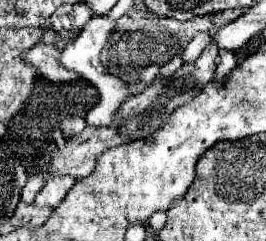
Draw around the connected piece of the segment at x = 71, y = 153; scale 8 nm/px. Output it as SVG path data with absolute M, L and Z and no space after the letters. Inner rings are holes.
M210 43L204 53L198 57L198 61L194 63L184 63L172 77L168 79L156 79L152 85L148 85L140 95L132 95L126 99L126 103L120 107L120 111L114 117L114 123L110 127L86 127L80 135L74 135L72 139L68 139L68 143L58 149L50 161L48 171L36 173L28 177L28 183L24 185L24 203L32 203L34 197L38 195L42 183L54 175L72 175L76 179L88 177L94 171L94 163L96 157L100 157L104 151L124 145L124 143L132 143L136 139L144 139L150 133L154 133L160 125L164 125L164 119L176 111L180 105L192 101L192 97L196 97L200 93L200 89L210 83L214 79L214 71L216 71L216 57L218 57L218 49L214 43Z

